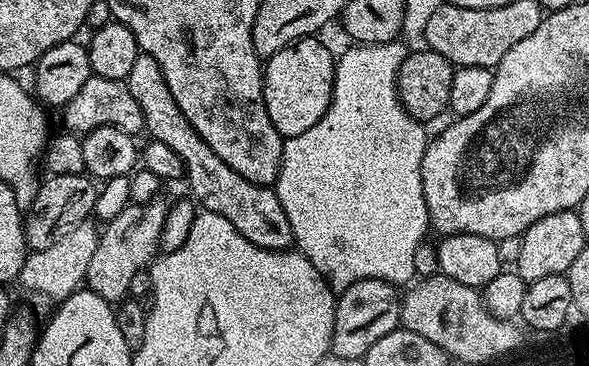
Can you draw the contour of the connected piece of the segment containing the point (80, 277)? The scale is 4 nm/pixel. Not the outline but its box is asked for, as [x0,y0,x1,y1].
[18,219,101,302]

